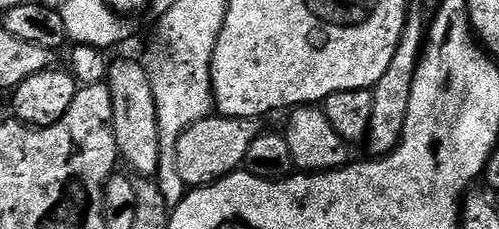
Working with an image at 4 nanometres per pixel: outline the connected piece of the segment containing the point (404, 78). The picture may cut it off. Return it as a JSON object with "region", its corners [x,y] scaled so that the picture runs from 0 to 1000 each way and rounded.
{"region":[[[816,105],[808,131],[808,157],[802,162],[792,245],[786,249],[782,293],[770,314],[766,345],[745,380],[749,467],[743,480],[743,541],[733,616],[741,686],[772,686],[804,620],[824,428],[824,367],[830,362],[830,314],[836,306],[842,240],[856,179],[858,118],[854,109]]]}

